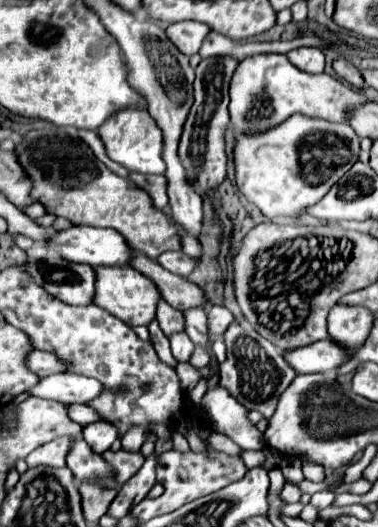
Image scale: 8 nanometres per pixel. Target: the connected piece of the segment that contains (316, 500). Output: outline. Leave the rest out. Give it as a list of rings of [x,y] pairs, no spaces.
[[[335,481],[335,483],[331,483],[331,485],[329,485],[329,489],[319,491],[319,493],[315,493],[315,495],[311,495],[311,503],[313,503],[317,509],[329,507],[329,505],[333,503],[333,499],[335,499],[335,487],[339,487],[339,485],[343,485],[343,481]]]

